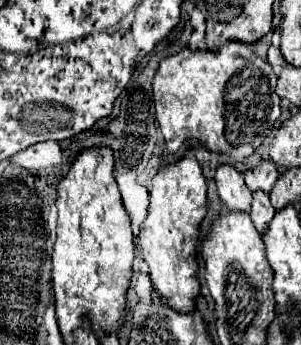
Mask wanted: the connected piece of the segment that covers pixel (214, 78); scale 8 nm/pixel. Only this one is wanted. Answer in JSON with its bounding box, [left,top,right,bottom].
[153,41,281,161]

